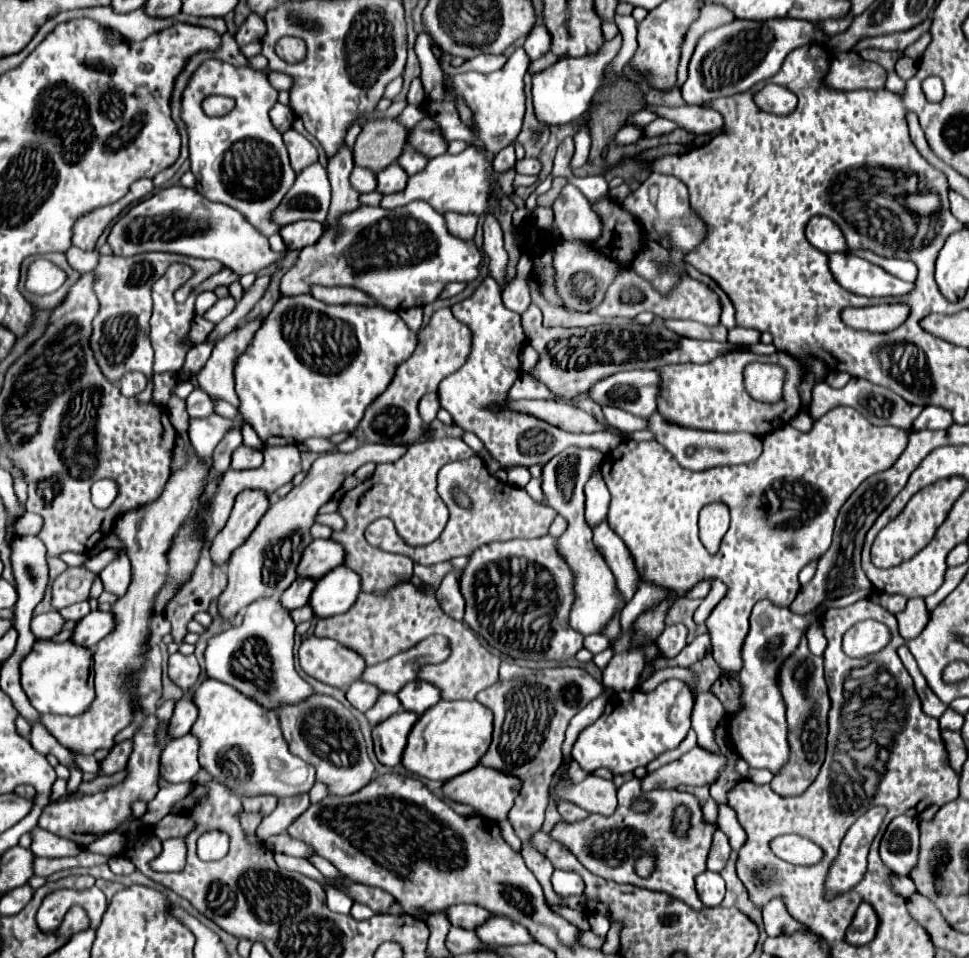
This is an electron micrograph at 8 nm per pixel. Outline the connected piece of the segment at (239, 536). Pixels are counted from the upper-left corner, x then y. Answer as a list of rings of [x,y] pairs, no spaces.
[[[245,490],[237,496],[227,526],[211,540],[209,546],[209,556],[215,566],[225,566],[229,562],[233,550],[239,548],[247,540],[247,536],[255,530],[267,506],[269,502],[265,492]]]

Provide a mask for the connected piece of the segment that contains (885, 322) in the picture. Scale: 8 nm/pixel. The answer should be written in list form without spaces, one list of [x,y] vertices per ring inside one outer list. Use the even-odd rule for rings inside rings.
[[[879,304],[867,308],[845,308],[841,318],[853,330],[867,332],[887,332],[905,322],[909,314],[909,306],[905,304]]]

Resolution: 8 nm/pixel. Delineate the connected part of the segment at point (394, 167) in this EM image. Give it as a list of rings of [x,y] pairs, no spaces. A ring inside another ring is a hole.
[[[391,164],[389,168],[381,170],[377,174],[377,192],[379,194],[393,194],[393,192],[401,192],[407,184],[407,174],[405,170],[399,168],[399,164]]]

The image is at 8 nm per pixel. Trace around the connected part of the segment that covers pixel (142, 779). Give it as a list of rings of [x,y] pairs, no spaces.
[[[149,716],[143,722],[141,732],[133,736],[133,752],[127,762],[127,776],[123,782],[101,790],[91,796],[79,796],[79,798],[69,798],[63,802],[47,804],[39,816],[39,828],[53,832],[61,838],[67,838],[75,842],[81,850],[85,850],[91,840],[99,840],[111,832],[115,832],[131,814],[131,804],[141,800],[141,802],[151,802],[159,790],[157,780],[159,780],[159,746],[155,742],[155,730],[157,730],[157,718]]]

